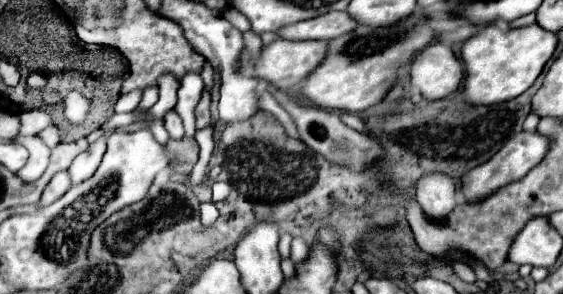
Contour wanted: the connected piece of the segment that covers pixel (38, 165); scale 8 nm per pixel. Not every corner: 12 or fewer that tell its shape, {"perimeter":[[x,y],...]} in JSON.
{"perimeter":[[16,136],[30,150],[26,166],[16,172],[24,182],[38,180],[50,150],[36,136]]}

